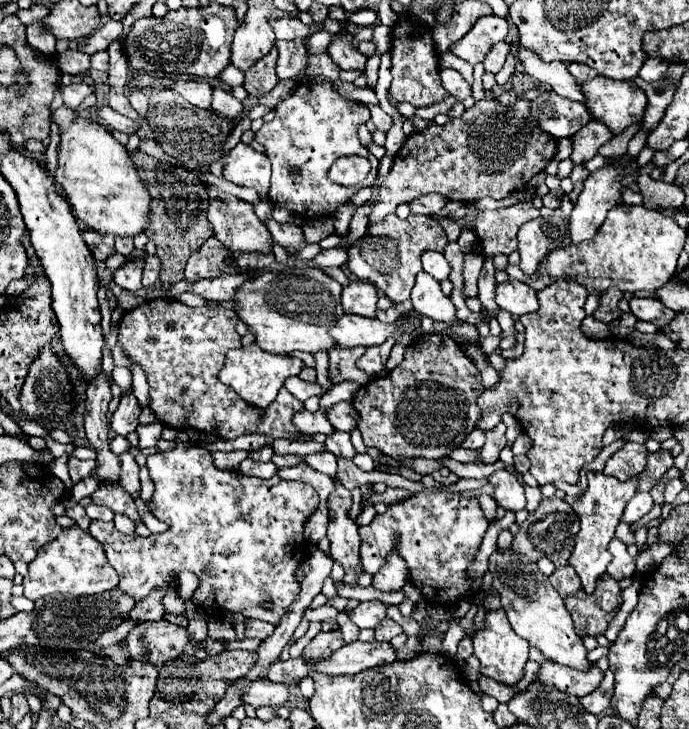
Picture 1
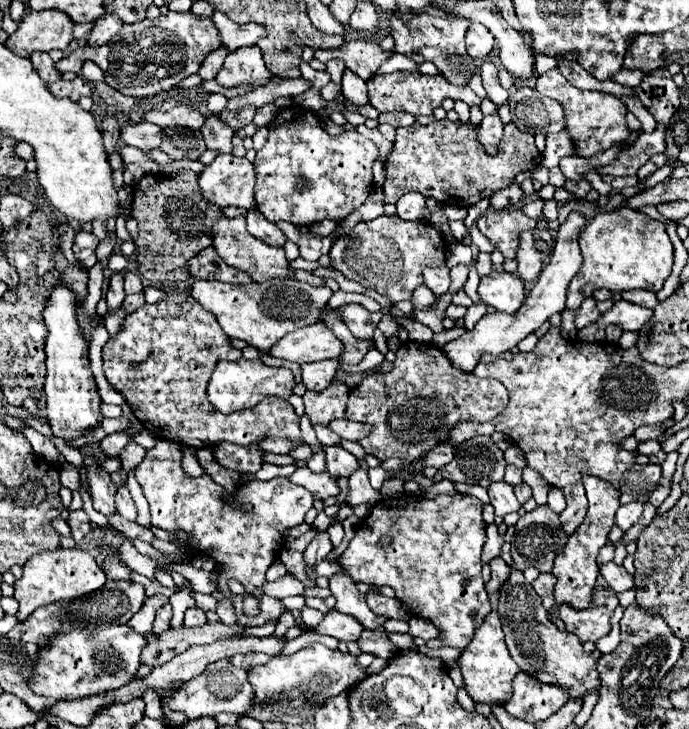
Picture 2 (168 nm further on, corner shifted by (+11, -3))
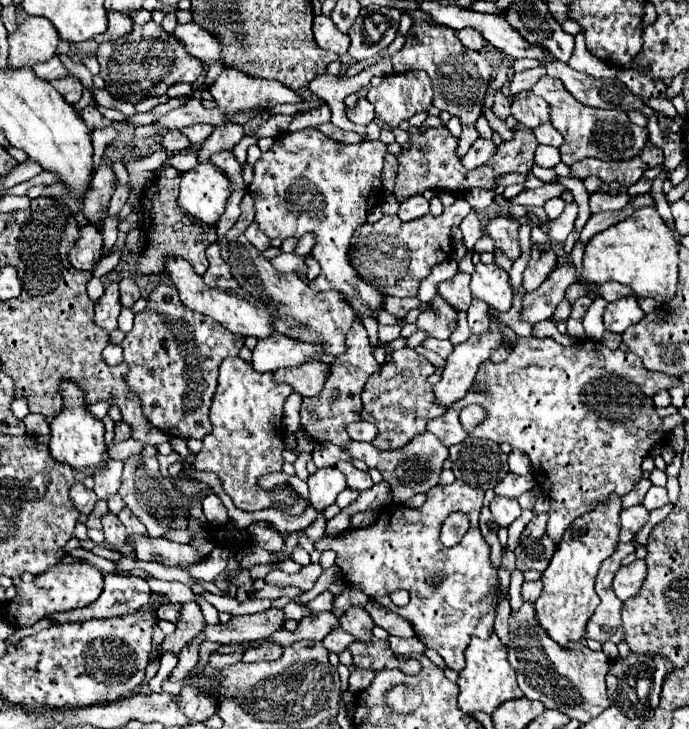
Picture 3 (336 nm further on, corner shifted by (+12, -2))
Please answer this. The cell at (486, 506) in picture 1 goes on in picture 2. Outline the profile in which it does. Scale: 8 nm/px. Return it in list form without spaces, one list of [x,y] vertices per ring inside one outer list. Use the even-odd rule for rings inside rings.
[[[487,524],[487,540],[483,546],[483,554],[481,554],[481,562],[487,564],[491,558],[499,556],[499,548],[505,540],[499,536],[497,532],[497,524]]]

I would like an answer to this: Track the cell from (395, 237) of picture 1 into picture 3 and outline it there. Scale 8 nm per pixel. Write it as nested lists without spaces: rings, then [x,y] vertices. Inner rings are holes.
[[[456,199],[454,205],[446,207],[442,211],[442,215],[434,217],[432,213],[414,219],[414,221],[400,221],[398,217],[390,217],[384,215],[378,223],[364,223],[362,227],[356,229],[356,235],[352,237],[352,251],[350,251],[350,259],[352,265],[356,267],[356,271],[360,273],[360,277],[374,285],[382,295],[394,295],[394,297],[416,297],[418,295],[418,287],[422,283],[422,279],[426,279],[432,271],[434,265],[446,261],[450,257],[452,251],[452,225],[458,227],[462,223],[462,219],[468,215],[470,205],[466,199]]]

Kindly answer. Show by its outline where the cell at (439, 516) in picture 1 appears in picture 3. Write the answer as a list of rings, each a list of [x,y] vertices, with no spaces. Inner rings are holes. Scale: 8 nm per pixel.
[[[464,481],[440,485],[428,493],[428,499],[420,509],[388,505],[374,525],[348,529],[338,537],[324,535],[314,541],[314,549],[320,553],[326,549],[334,551],[336,565],[346,583],[410,621],[416,637],[426,647],[434,649],[450,669],[462,671],[464,647],[470,637],[488,639],[494,633],[496,605],[502,599],[498,569],[492,567],[490,547],[478,529],[482,501],[484,491],[474,489]],[[454,511],[470,515],[472,529],[456,547],[444,547],[440,543],[440,527]],[[396,589],[406,589],[410,593],[410,603],[406,607],[392,605],[390,593]]]

